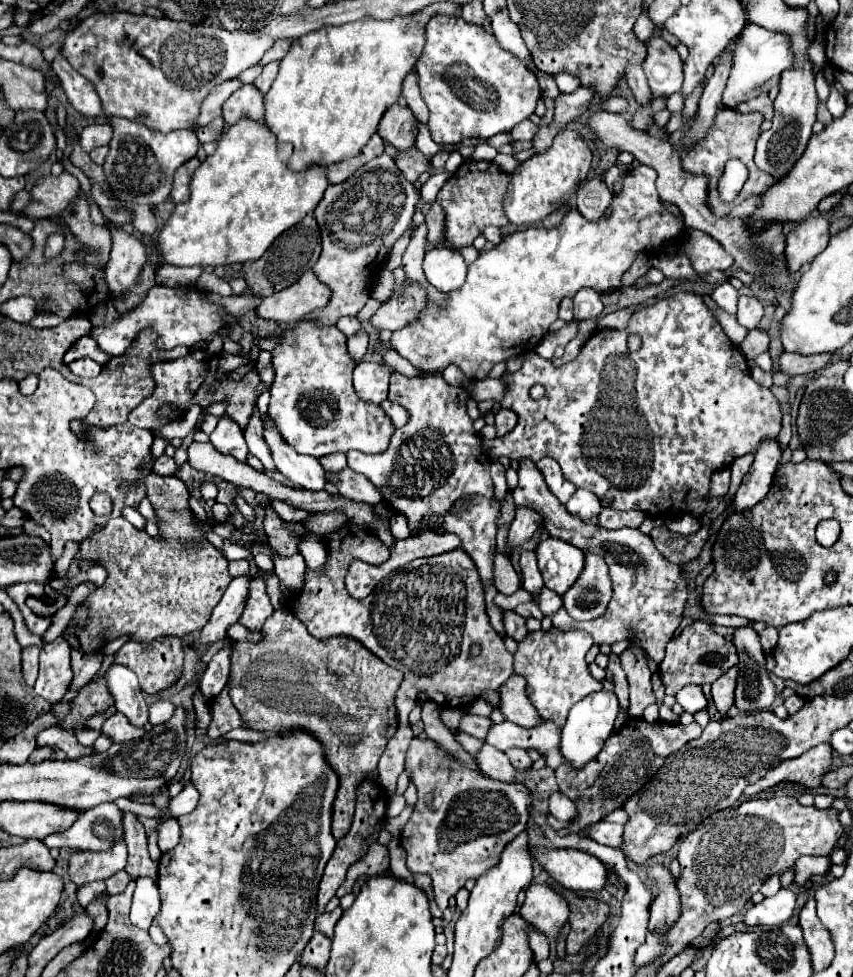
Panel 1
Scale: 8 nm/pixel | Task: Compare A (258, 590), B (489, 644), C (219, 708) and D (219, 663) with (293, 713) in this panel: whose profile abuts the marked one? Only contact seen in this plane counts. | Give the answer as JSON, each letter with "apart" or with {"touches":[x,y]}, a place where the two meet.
{"A":{"touches":[266,618]},"B":{"touches":[374,655]},"C":{"touches":[235,707]},"D":{"touches":[229,666]}}

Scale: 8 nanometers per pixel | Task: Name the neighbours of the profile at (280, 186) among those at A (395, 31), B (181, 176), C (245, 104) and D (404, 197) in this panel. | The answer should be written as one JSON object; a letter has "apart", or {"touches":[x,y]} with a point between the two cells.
{"A":{"touches":[305,169]},"B":{"touches":[188,185]},"C":{"touches":[246,119]},"D":{"touches":[320,199]}}

